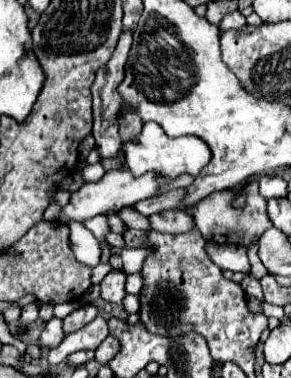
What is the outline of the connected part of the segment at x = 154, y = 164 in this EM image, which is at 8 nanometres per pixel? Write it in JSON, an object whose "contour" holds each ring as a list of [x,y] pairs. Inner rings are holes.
{"contour":[[[147,122],[143,124],[143,130],[141,134],[131,140],[131,142],[125,142],[125,164],[127,168],[135,174],[135,176],[141,176],[145,172],[153,172],[157,174],[159,178],[163,178],[165,182],[171,182],[175,178],[179,178],[181,174],[191,174],[191,176],[197,176],[201,174],[201,170],[209,164],[211,160],[211,150],[209,146],[197,138],[197,136],[181,136],[181,138],[169,138],[159,124],[155,122]]]}

